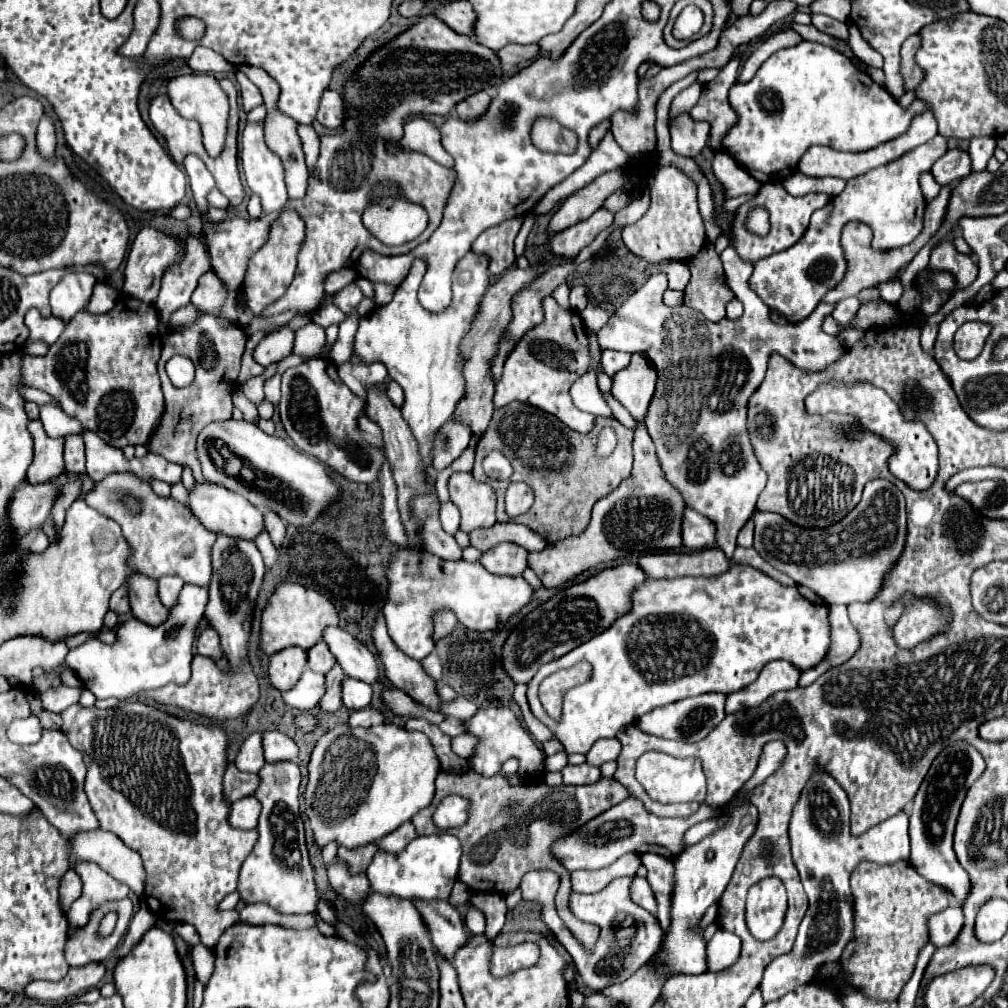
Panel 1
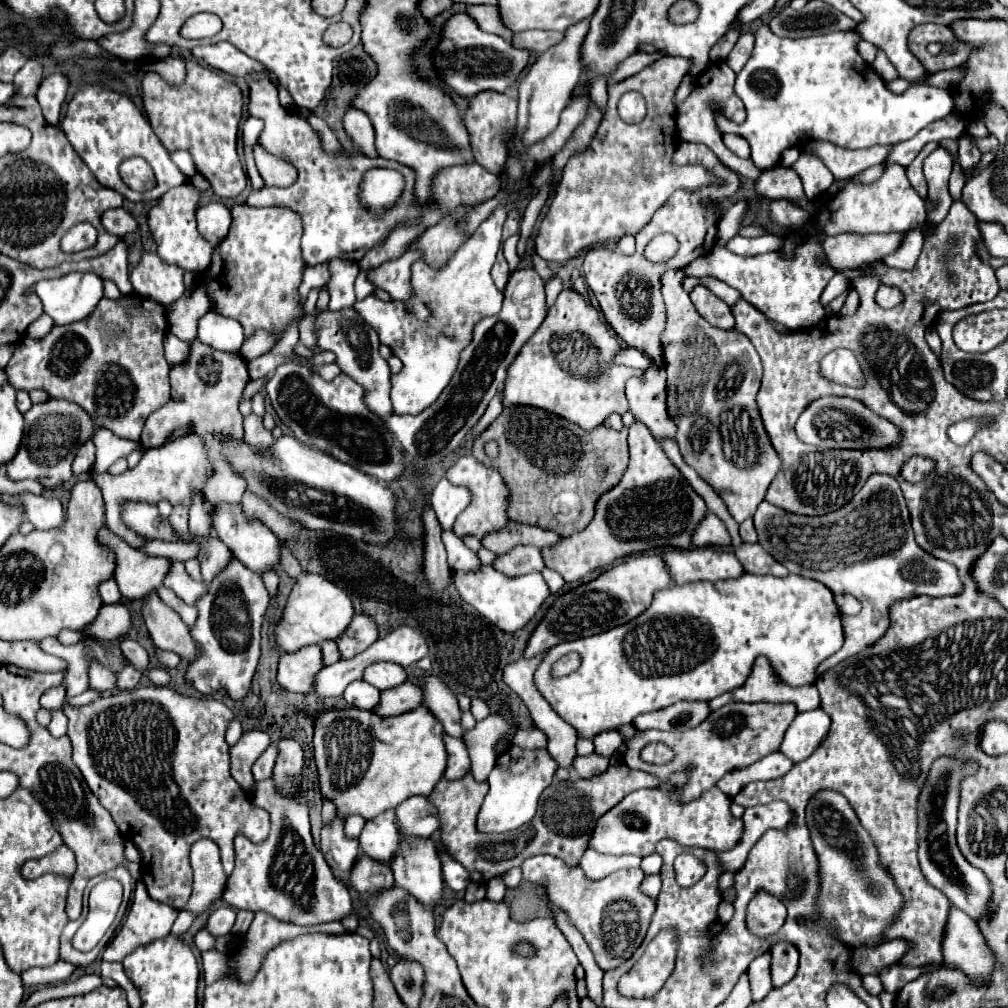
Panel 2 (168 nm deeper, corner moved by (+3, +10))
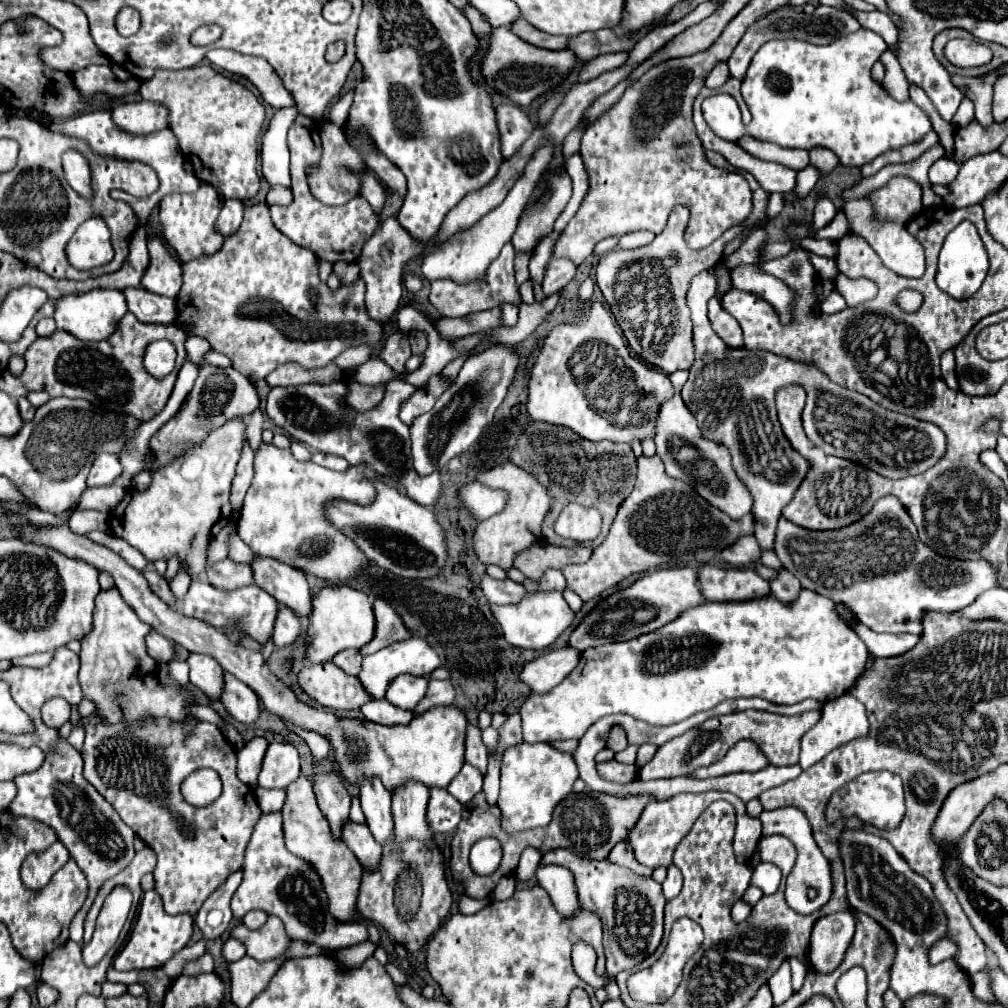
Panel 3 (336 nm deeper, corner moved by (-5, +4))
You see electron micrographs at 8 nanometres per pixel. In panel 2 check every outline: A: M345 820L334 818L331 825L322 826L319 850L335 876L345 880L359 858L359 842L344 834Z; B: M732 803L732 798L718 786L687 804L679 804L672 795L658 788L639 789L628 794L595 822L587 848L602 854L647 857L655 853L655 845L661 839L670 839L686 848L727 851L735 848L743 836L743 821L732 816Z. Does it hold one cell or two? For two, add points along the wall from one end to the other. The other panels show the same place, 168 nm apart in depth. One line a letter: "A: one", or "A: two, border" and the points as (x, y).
A: one
B: one

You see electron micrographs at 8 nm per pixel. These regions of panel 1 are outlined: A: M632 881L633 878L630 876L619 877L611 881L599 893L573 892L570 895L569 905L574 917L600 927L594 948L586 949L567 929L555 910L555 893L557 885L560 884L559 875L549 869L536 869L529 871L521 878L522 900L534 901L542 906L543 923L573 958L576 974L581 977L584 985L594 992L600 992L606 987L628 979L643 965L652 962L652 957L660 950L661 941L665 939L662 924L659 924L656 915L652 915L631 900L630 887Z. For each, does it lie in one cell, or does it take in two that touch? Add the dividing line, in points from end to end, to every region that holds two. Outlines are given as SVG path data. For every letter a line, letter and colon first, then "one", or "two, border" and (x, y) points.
A: one

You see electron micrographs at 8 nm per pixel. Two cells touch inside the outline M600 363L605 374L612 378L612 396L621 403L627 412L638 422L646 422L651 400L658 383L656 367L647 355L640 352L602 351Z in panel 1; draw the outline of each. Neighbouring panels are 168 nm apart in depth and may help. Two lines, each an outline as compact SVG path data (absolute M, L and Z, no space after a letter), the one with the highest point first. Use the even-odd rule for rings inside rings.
M614 350L602 351L600 363L605 374L613 378L619 371L626 369L631 361L632 352L620 352Z
M632 352L629 366L612 378L612 396L635 420L646 422L657 383L658 375L651 359L643 353Z

